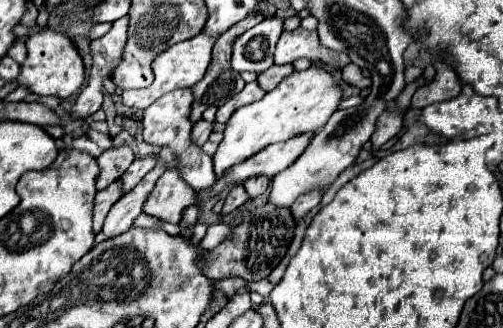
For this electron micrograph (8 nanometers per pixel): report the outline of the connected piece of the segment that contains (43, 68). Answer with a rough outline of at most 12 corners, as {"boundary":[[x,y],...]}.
{"boundary":[[60,28],[26,40],[20,86],[68,98],[86,74]]}

